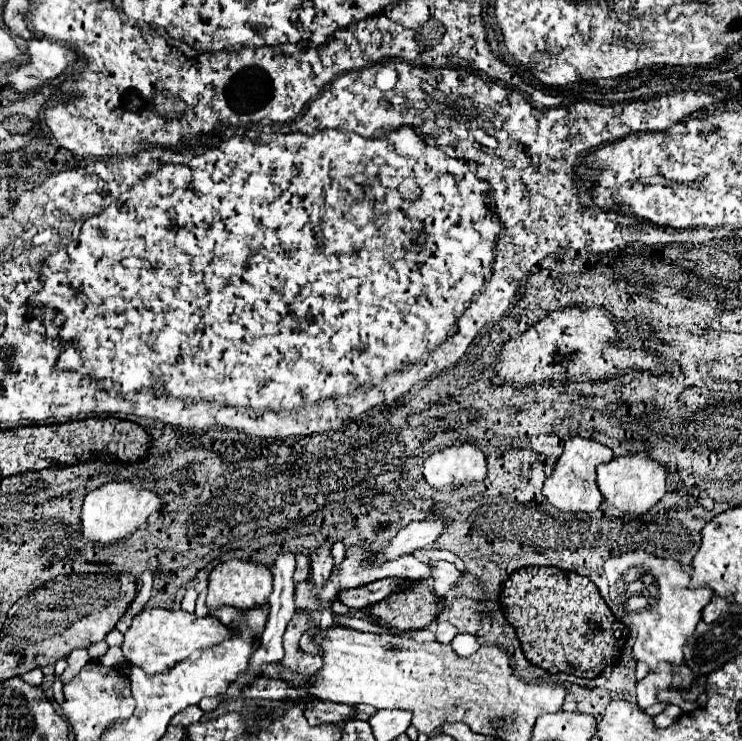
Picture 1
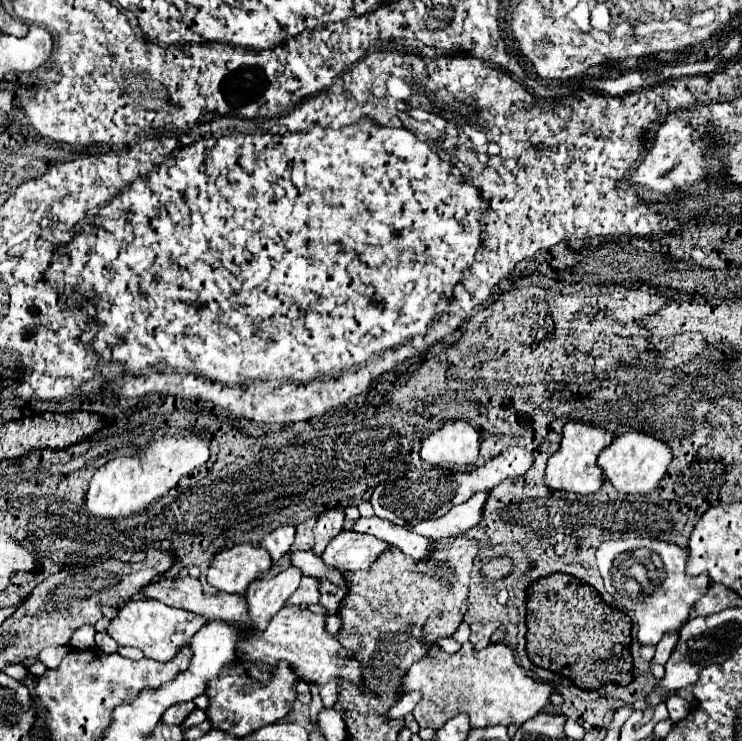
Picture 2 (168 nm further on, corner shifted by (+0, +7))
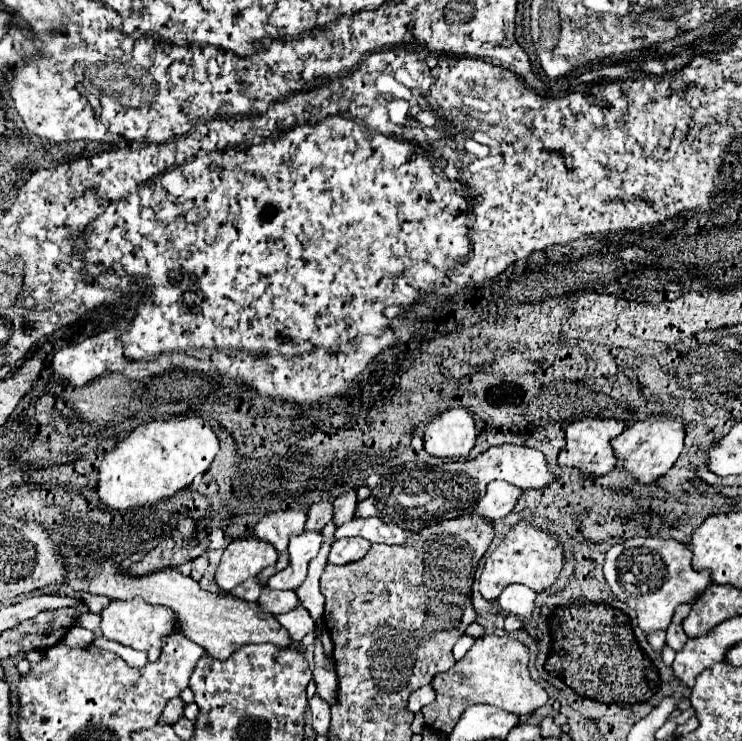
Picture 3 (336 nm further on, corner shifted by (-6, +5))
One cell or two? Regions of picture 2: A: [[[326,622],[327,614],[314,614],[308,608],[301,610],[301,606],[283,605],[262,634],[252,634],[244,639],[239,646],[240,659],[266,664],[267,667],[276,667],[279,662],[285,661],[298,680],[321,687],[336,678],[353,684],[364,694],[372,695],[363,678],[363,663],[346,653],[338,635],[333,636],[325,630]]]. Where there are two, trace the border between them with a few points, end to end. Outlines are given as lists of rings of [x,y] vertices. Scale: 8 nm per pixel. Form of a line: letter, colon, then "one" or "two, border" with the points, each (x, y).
A: one

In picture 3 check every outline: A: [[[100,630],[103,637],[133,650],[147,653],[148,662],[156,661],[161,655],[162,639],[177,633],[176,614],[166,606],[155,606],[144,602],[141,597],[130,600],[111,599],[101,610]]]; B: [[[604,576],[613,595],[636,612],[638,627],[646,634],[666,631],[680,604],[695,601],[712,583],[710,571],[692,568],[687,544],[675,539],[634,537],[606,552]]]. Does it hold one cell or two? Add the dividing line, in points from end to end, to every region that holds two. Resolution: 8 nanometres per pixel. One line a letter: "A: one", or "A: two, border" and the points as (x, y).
A: one
B: one

